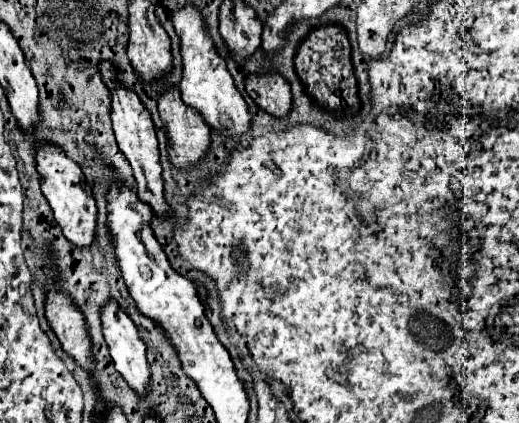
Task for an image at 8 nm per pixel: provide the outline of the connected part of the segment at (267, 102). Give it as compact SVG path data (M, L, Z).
M253 73L245 81L245 91L263 111L275 117L285 117L291 111L291 87L281 73Z

